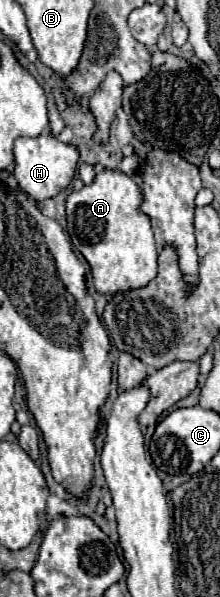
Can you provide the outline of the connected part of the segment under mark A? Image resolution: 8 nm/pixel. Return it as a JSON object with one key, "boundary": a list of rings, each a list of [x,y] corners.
{"boundary":[[[101,169],[91,185],[67,195],[71,243],[91,265],[95,289],[103,295],[145,287],[157,275],[157,245],[149,215],[141,213],[143,191],[119,169]]]}

